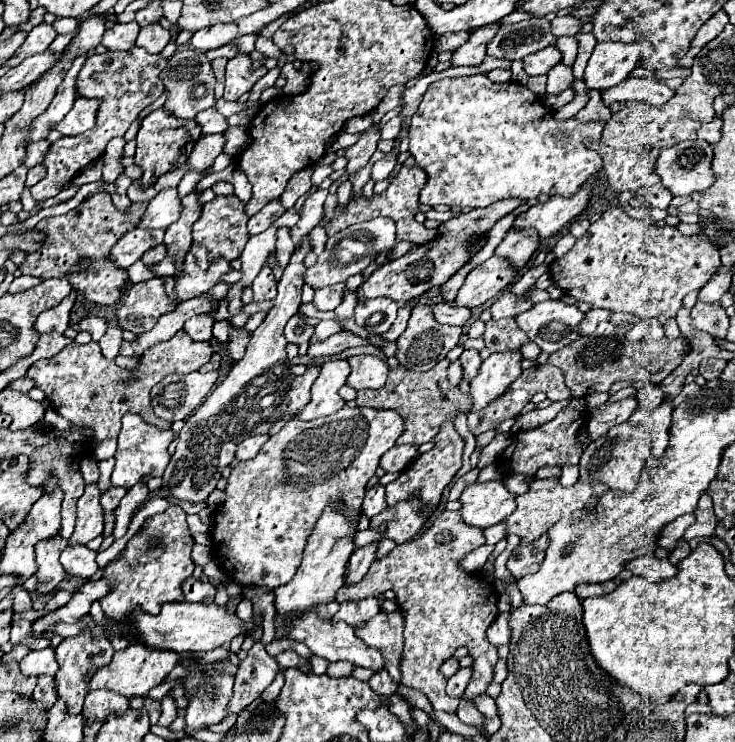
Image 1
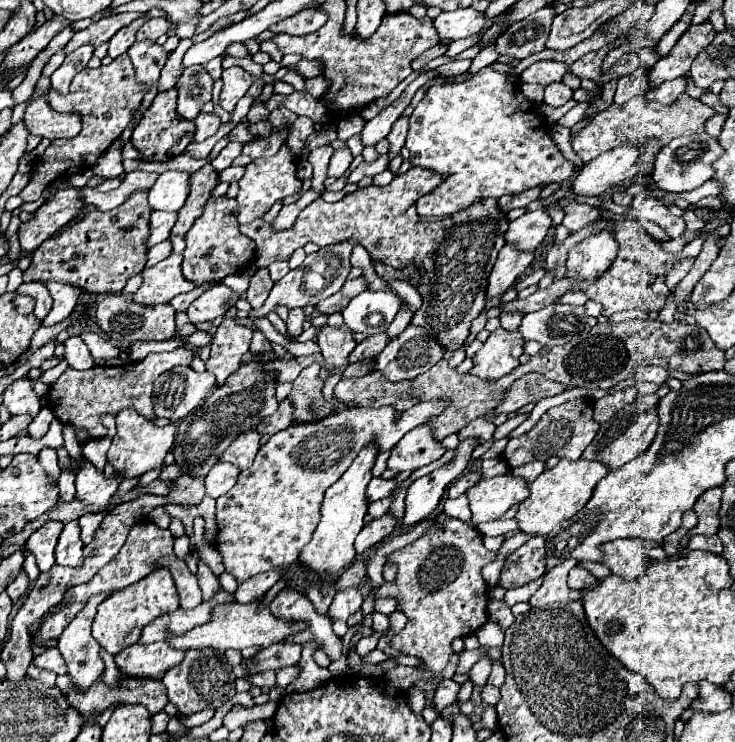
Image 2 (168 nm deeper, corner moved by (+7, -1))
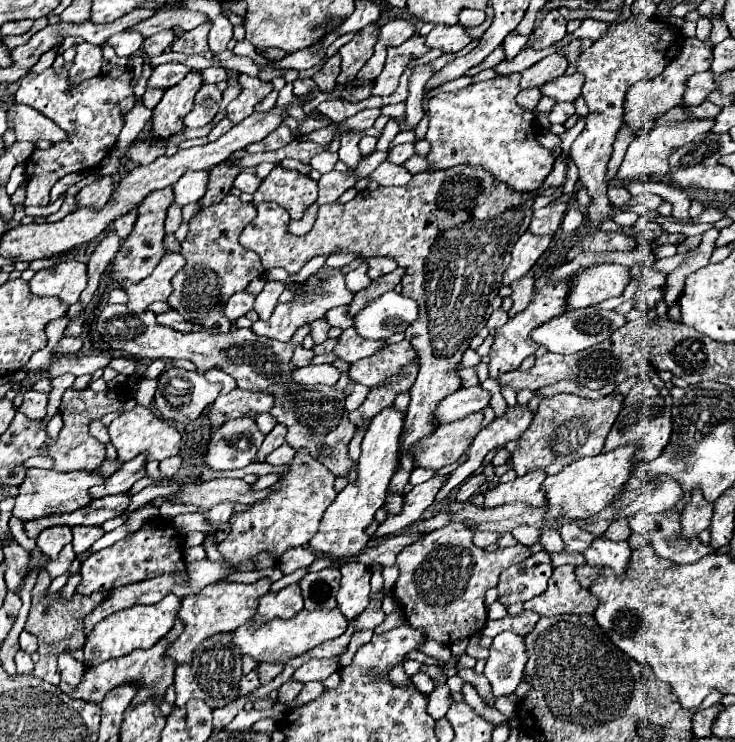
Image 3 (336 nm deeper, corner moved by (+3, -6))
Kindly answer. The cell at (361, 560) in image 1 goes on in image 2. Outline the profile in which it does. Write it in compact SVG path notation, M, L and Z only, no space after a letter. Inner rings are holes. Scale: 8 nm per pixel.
M384 514L382 518L376 518L370 524L366 524L354 542L356 554L360 554L360 556L366 554L378 542L382 542L386 536L390 536L394 532L394 526L396 526L396 520L390 514Z

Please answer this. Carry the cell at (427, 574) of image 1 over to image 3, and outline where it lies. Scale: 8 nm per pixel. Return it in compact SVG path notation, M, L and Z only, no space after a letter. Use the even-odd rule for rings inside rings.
M448 523L408 545L398 555L400 577L394 585L394 599L412 627L424 627L428 639L450 645L456 639L472 637L484 629L486 589L498 583L498 575L504 569L528 559L530 555L530 549L524 545L486 553L472 543L472 531L468 531L468 527L462 527L462 523Z

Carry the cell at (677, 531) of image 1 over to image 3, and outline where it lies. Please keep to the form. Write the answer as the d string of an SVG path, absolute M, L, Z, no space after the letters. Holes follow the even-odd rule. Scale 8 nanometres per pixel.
M692 491L692 497L686 505L686 509L682 511L682 535L686 537L696 537L700 531L710 527L712 521L712 513L714 513L714 503L706 501L702 491Z

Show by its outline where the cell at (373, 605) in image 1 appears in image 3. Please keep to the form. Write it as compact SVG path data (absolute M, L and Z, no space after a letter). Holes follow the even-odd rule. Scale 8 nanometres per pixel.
M348 561L340 567L342 571L342 583L340 591L336 595L340 611L346 615L346 619L354 619L368 607L370 599L370 567L364 563Z

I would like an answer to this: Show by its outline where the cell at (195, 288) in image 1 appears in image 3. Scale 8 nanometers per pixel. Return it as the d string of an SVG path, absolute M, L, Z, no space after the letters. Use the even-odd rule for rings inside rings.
M166 253L162 261L156 265L152 275L138 283L122 281L122 289L128 295L128 309L134 313L146 311L146 307L154 301L166 301L172 293L172 277L178 273L178 269L184 265L184 257L180 253Z

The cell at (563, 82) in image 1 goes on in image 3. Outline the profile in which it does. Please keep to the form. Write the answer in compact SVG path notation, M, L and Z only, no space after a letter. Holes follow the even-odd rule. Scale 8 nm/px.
M556 103L556 107L548 115L548 121L564 125L568 121L568 117L572 117L572 115L574 115L574 103Z

